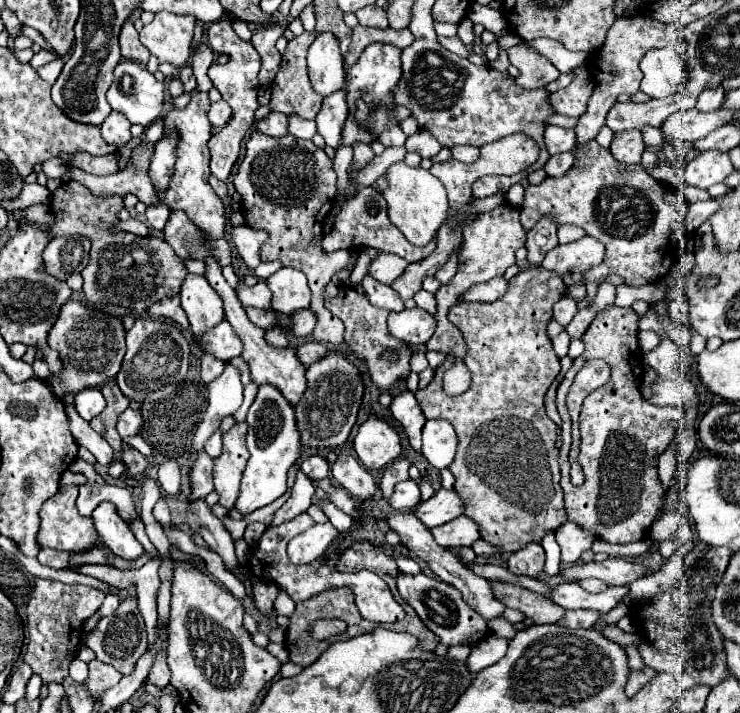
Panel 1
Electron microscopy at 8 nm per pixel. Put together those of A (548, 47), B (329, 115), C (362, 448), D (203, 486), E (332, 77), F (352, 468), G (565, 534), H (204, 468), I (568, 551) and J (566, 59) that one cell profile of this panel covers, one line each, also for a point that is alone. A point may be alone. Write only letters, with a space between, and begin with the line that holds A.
A J
B
C
D H
E
F
G I

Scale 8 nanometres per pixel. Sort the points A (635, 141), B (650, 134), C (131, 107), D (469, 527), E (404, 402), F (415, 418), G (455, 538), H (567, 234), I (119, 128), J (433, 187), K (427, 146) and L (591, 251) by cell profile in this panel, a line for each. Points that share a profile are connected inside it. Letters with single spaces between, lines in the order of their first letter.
A
B
C
D G
E F
H
I
J
K
L

